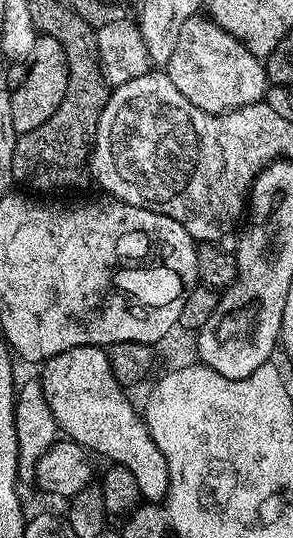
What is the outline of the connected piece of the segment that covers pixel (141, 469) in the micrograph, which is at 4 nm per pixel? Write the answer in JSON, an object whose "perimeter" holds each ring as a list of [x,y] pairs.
{"perimeter":[[[75,346],[58,356],[47,359],[43,363],[44,371],[38,375],[38,381],[42,392],[46,392],[46,404],[50,404],[50,412],[54,412],[54,420],[61,431],[64,430],[69,439],[77,442],[79,446],[91,452],[93,455],[101,454],[109,458],[109,463],[124,466],[138,480],[140,497],[144,502],[163,503],[168,497],[168,485],[170,484],[170,472],[166,464],[166,456],[154,444],[150,436],[148,426],[143,417],[132,407],[132,402],[127,398],[125,387],[118,384],[114,378],[114,372],[110,372],[110,360],[108,352],[102,346]]]}

